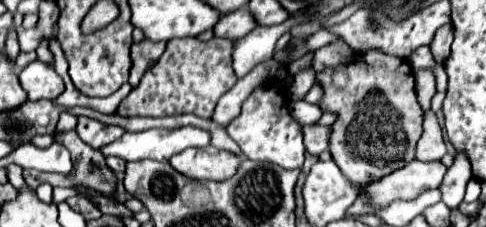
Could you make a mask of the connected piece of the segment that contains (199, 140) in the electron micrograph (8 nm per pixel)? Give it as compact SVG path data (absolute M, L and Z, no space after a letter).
M196 126L182 128L150 128L144 132L126 132L110 146L100 148L104 156L120 156L126 162L134 160L160 160L166 162L172 154L178 154L190 146L208 146L210 132Z

